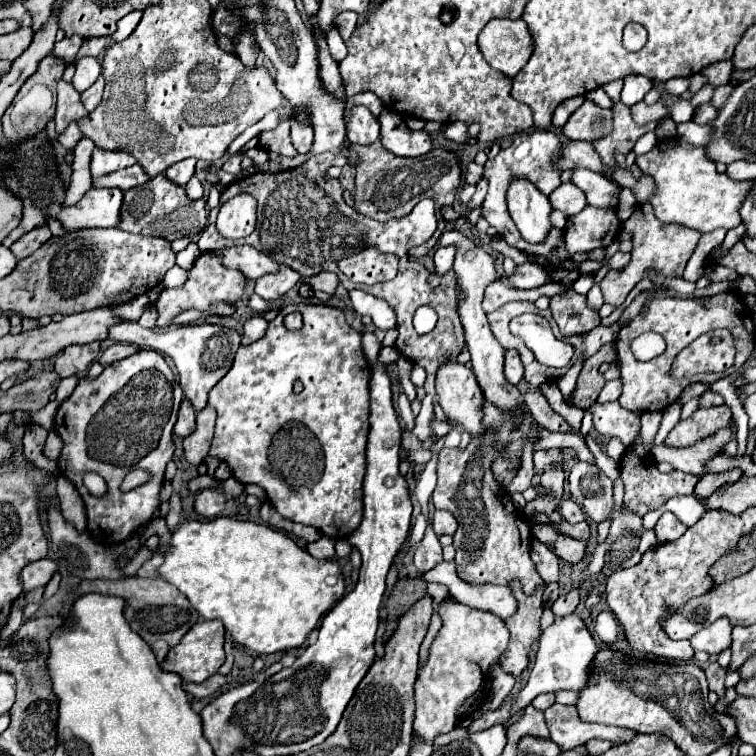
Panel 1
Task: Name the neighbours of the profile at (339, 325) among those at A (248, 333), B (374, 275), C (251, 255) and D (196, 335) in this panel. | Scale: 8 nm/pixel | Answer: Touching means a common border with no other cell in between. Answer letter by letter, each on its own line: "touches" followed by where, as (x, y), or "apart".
A: touches (259, 338)
B: apart
C: apart
D: touches (223, 376)

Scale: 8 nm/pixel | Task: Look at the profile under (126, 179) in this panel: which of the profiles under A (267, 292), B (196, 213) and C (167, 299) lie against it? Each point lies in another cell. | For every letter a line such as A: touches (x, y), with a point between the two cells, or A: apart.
A: apart
B: touches (136, 186)
C: apart

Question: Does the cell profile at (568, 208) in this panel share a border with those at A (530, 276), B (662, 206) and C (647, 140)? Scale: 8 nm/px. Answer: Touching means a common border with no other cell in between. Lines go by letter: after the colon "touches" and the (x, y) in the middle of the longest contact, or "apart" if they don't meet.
A: apart
B: apart
C: apart

